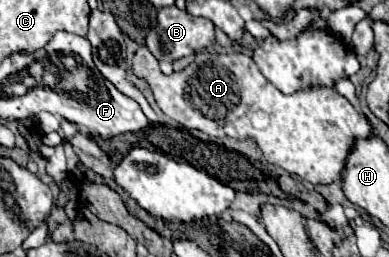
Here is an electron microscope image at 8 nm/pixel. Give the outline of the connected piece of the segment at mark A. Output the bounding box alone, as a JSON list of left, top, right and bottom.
[132,46,372,184]

